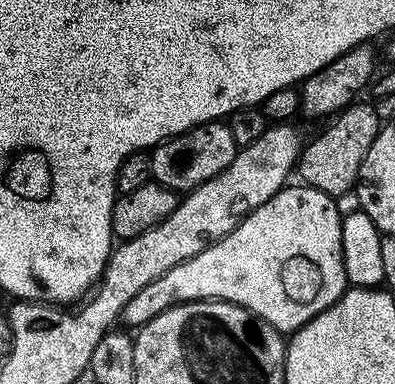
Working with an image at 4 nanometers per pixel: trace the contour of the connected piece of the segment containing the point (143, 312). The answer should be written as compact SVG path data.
M307 186L292 187L281 188L278 194L274 194L274 198L249 212L234 231L185 264L175 264L166 270L166 274L142 286L142 290L138 290L138 294L134 294L134 298L130 298L124 306L122 320L129 324L127 327L139 329L140 325L150 322L166 309L175 304L187 304L190 300L229 300L231 304L253 312L277 332L291 334L322 310L329 308L349 287L342 262L342 217L336 209L335 199L325 192Z

